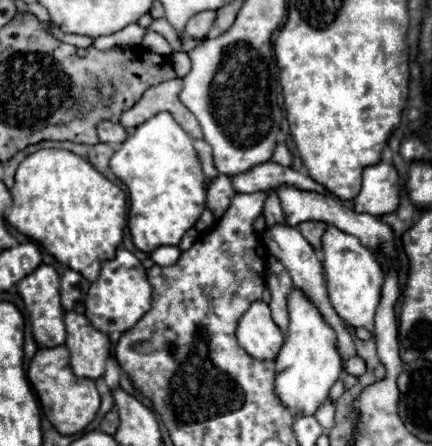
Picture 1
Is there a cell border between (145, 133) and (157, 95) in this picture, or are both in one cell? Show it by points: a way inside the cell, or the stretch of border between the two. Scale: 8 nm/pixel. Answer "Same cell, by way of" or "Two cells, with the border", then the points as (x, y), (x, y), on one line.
Two cells, with the border (132, 131), (140, 126), (140, 124), (144, 124), (144, 122), (156, 116), (156, 114), (166, 111), (194, 139)

